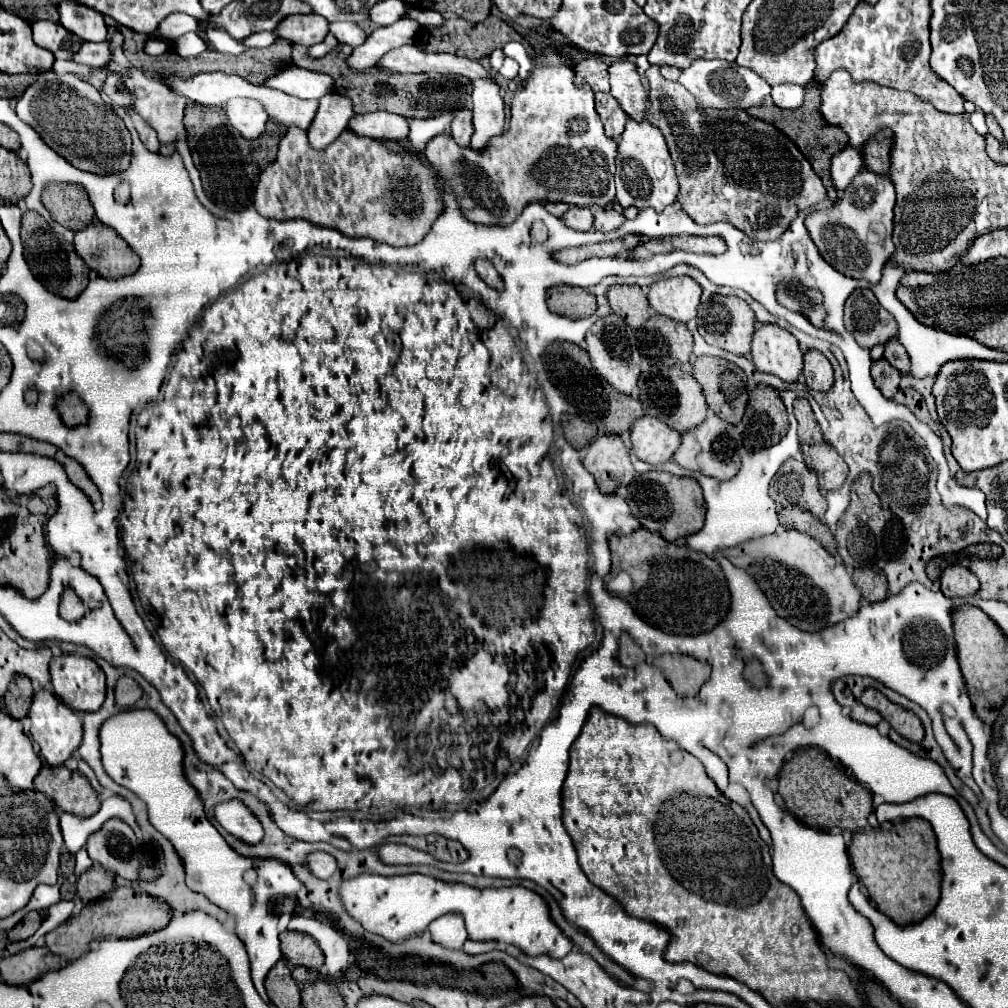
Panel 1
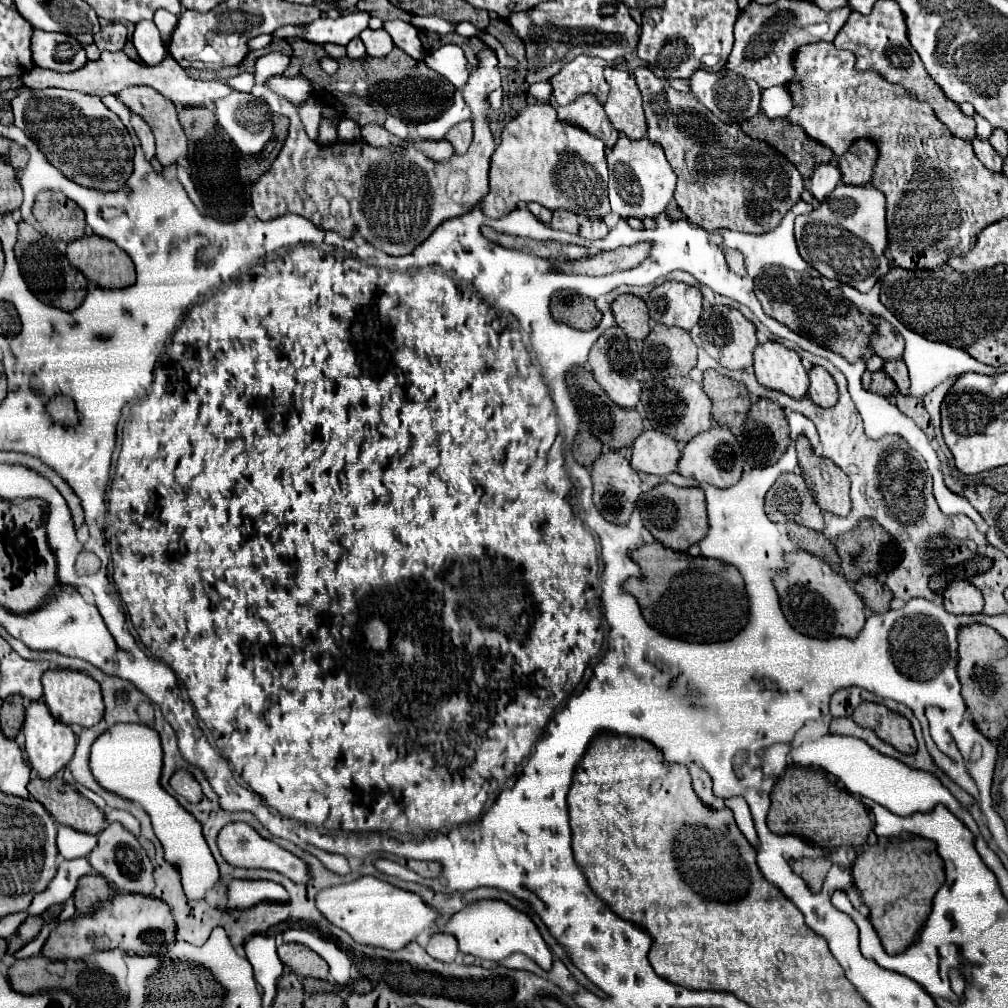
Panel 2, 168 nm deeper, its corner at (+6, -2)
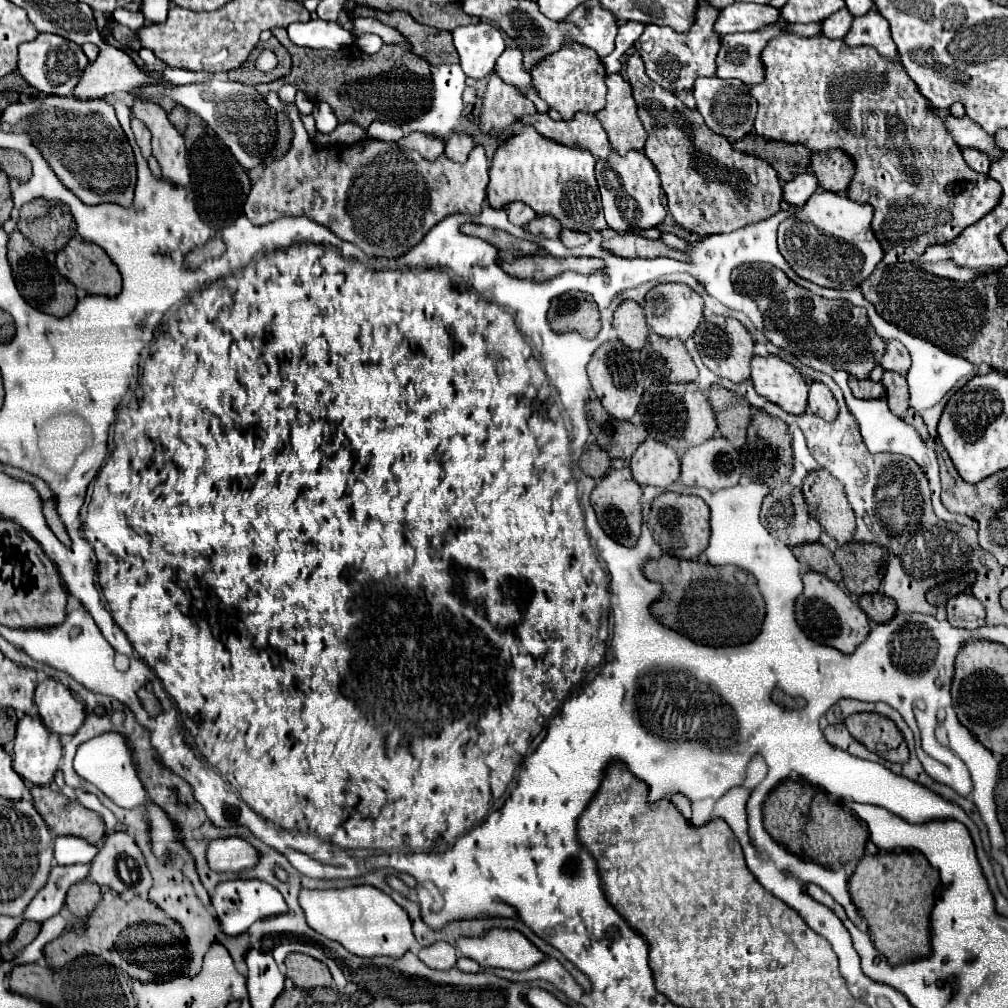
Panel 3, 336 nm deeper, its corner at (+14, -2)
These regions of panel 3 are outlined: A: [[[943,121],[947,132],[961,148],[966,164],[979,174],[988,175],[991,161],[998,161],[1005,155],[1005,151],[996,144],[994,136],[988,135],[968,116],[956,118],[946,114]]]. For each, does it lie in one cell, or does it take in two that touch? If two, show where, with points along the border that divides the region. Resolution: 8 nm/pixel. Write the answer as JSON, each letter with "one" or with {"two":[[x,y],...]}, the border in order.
{"A":{"two":[[961,148],[966,146],[979,148],[991,160]]}}

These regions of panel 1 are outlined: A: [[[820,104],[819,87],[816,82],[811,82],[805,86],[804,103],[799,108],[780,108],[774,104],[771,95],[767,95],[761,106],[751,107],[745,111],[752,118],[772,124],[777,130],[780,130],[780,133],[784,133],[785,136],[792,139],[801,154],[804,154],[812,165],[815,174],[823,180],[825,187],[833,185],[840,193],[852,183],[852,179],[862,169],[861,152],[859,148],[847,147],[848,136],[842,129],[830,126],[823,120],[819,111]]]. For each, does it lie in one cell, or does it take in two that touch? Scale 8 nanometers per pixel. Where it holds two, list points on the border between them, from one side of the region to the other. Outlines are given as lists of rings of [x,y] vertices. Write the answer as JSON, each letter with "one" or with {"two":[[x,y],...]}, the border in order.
{"A":{"two":[[846,147],[830,159],[828,176],[831,184]]}}

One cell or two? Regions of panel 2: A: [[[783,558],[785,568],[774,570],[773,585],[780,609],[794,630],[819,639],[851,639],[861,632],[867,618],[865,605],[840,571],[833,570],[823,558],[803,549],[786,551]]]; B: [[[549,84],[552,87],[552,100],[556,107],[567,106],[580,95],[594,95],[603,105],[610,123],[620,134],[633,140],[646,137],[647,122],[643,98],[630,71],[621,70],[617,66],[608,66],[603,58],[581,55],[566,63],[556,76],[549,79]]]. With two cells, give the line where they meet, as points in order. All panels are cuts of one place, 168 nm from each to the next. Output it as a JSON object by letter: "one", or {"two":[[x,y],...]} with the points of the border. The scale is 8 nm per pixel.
{"A":"one","B":{"two":[[607,65],[602,71],[603,78],[608,85],[604,104]]}}

